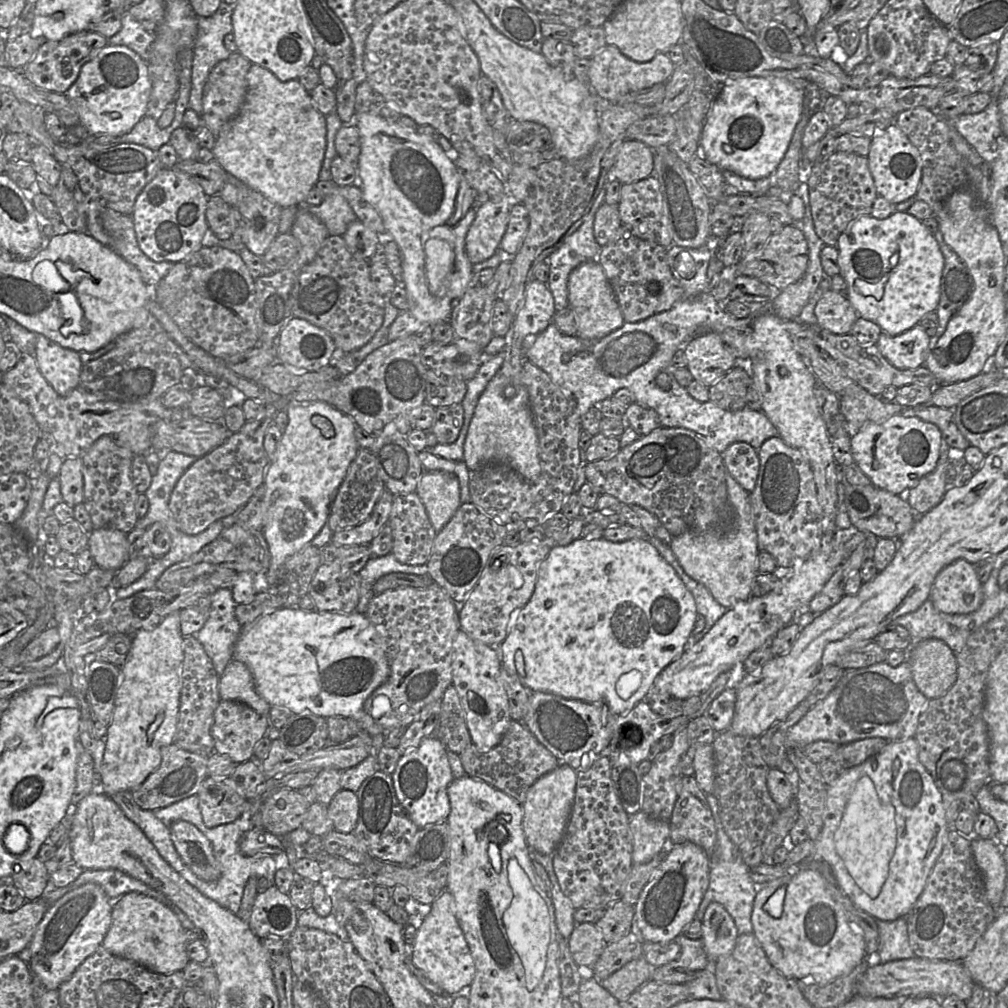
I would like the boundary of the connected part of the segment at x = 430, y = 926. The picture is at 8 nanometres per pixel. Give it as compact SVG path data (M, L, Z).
M448 890L431 904L431 910L417 929L412 950L413 964L448 995L464 993L475 975L475 964L464 933L455 915L454 898Z

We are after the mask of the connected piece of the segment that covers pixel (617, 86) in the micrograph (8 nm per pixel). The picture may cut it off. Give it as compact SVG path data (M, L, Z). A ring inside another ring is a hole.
M608 44L598 50L590 59L588 84L596 97L601 97L609 102L617 102L625 95L648 89L658 83L666 83L676 67L668 53L658 53L648 62L636 62L625 56L618 47Z

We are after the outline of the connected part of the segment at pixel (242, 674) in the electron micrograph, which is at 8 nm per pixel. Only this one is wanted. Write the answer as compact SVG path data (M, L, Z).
M235 659L228 663L220 676L218 693L220 700L246 704L262 716L268 716L271 709L271 705L257 693L248 667Z

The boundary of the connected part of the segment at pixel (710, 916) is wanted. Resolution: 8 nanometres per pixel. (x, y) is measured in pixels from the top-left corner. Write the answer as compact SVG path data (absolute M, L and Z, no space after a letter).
M711 902L702 919L701 940L711 962L730 953L739 936L734 920L717 902Z

